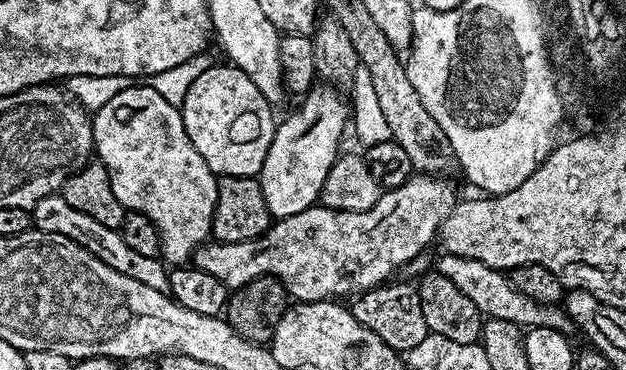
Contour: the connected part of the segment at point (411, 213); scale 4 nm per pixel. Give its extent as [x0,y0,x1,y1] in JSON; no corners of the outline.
[192,175,456,303]

